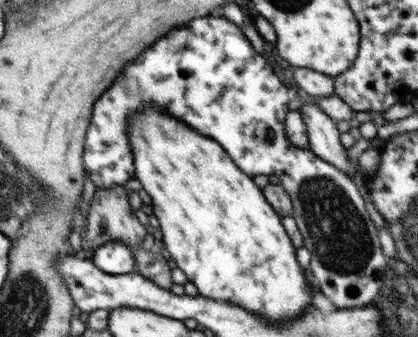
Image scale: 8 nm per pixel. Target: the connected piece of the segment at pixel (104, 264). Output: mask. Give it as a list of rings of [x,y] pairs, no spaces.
[[[119,240],[99,245],[99,248],[93,250],[91,261],[97,268],[114,275],[127,274],[136,270],[131,248],[127,248],[127,244]]]

